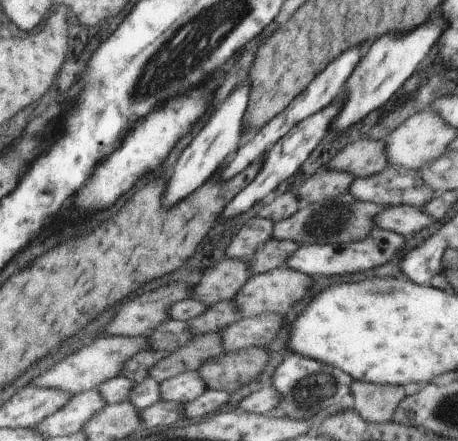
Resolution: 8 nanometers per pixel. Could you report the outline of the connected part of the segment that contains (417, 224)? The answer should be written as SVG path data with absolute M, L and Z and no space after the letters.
M406 204L386 208L375 220L378 229L392 230L403 236L414 235L424 227L432 225L434 221L436 220L431 215L420 208Z

